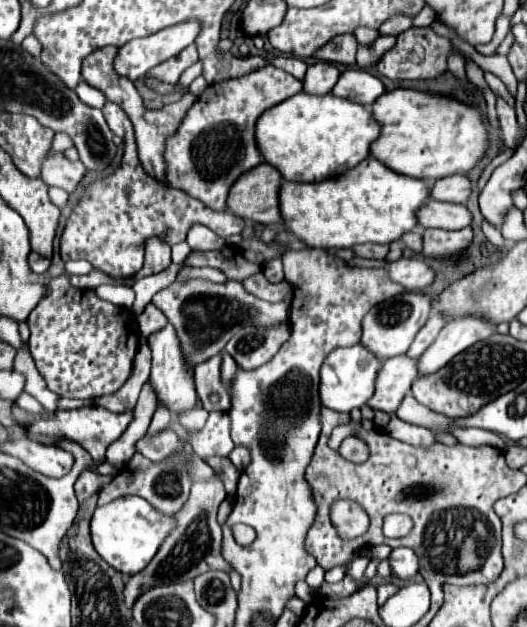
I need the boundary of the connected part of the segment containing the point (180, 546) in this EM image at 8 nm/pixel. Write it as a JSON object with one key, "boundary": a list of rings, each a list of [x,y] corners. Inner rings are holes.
{"boundary":[[[216,475],[216,479],[212,479],[212,483],[192,485],[190,501],[186,503],[184,511],[176,513],[178,527],[176,527],[176,531],[172,531],[172,537],[168,537],[164,541],[164,545],[154,555],[154,559],[148,563],[148,567],[144,567],[136,575],[130,575],[130,579],[126,581],[124,605],[128,611],[134,607],[138,597],[152,587],[196,579],[204,571],[224,571],[224,573],[232,571],[232,565],[222,557],[222,529],[216,521],[218,507],[224,499],[226,499],[226,491],[224,491],[218,475]]]}

